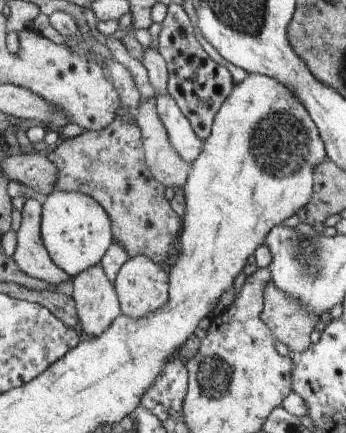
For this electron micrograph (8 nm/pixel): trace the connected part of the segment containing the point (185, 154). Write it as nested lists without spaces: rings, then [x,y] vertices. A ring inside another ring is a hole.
[[[155,93],[156,109],[164,127],[166,128],[168,139],[178,155],[192,163],[202,151],[202,141],[194,133],[190,121],[174,101],[170,93]]]

